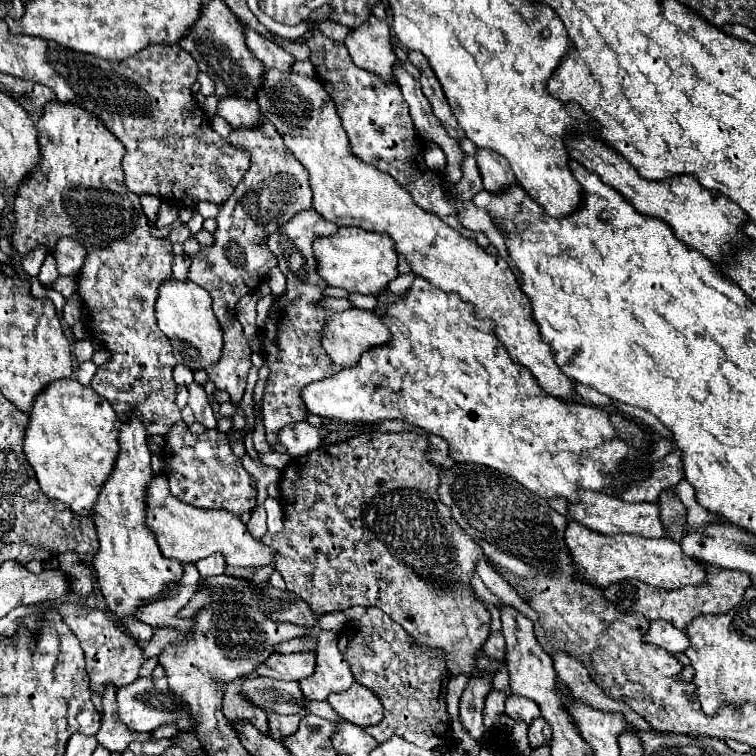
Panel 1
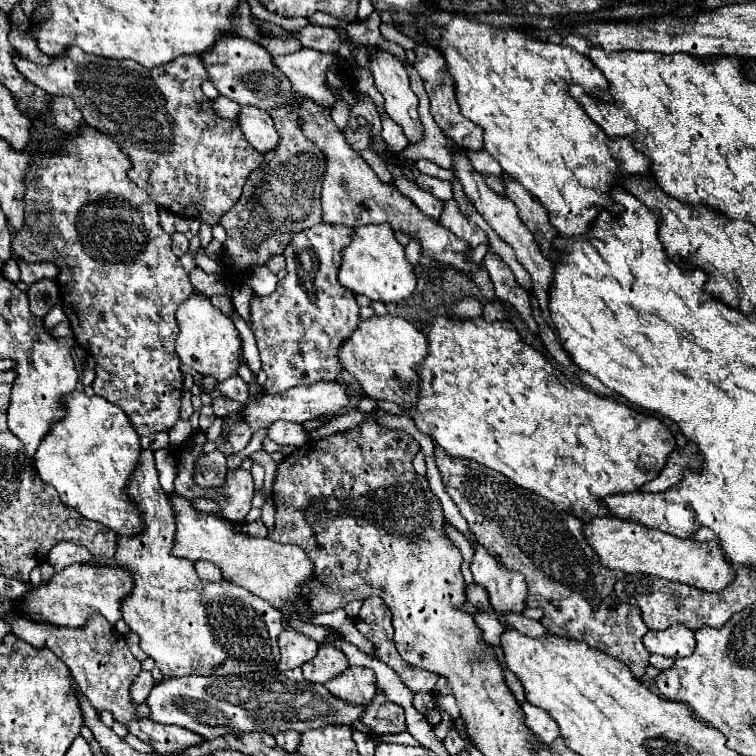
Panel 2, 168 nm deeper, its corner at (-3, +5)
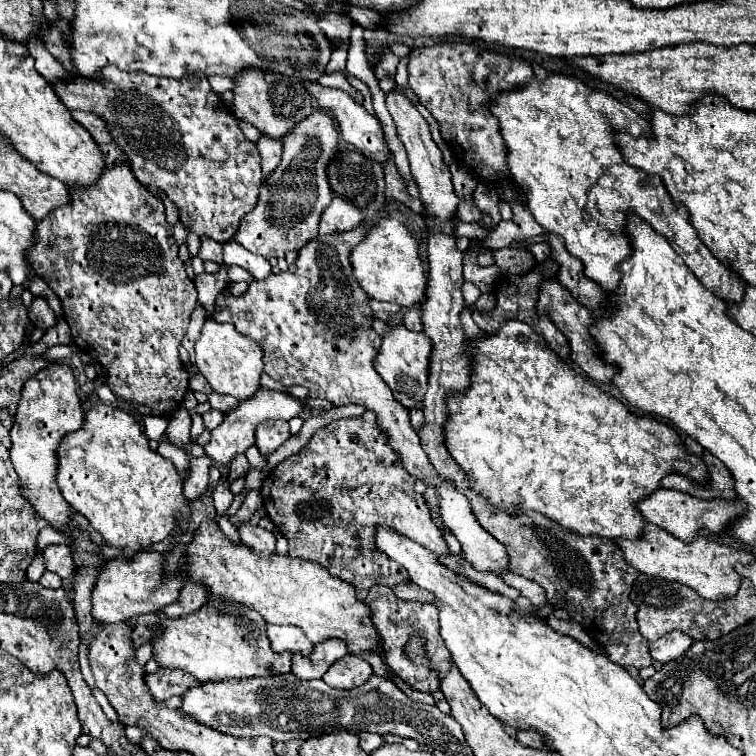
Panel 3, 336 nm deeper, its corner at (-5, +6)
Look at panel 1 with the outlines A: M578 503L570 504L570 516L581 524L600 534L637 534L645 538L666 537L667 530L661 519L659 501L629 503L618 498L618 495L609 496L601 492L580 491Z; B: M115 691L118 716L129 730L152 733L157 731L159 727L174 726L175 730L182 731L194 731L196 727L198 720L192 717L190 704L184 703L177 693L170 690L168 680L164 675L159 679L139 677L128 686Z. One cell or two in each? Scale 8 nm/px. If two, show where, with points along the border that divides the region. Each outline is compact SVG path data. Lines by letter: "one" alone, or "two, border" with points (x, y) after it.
A: one
B: one

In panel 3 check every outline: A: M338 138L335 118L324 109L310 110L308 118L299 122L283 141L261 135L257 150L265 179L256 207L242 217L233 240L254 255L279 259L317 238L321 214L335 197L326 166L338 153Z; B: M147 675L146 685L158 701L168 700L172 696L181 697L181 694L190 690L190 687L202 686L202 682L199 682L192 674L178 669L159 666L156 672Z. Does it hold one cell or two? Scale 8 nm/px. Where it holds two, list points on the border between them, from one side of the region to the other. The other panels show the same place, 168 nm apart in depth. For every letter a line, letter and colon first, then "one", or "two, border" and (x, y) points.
A: two, border (283, 141), (280, 160), (265, 177)
B: one

